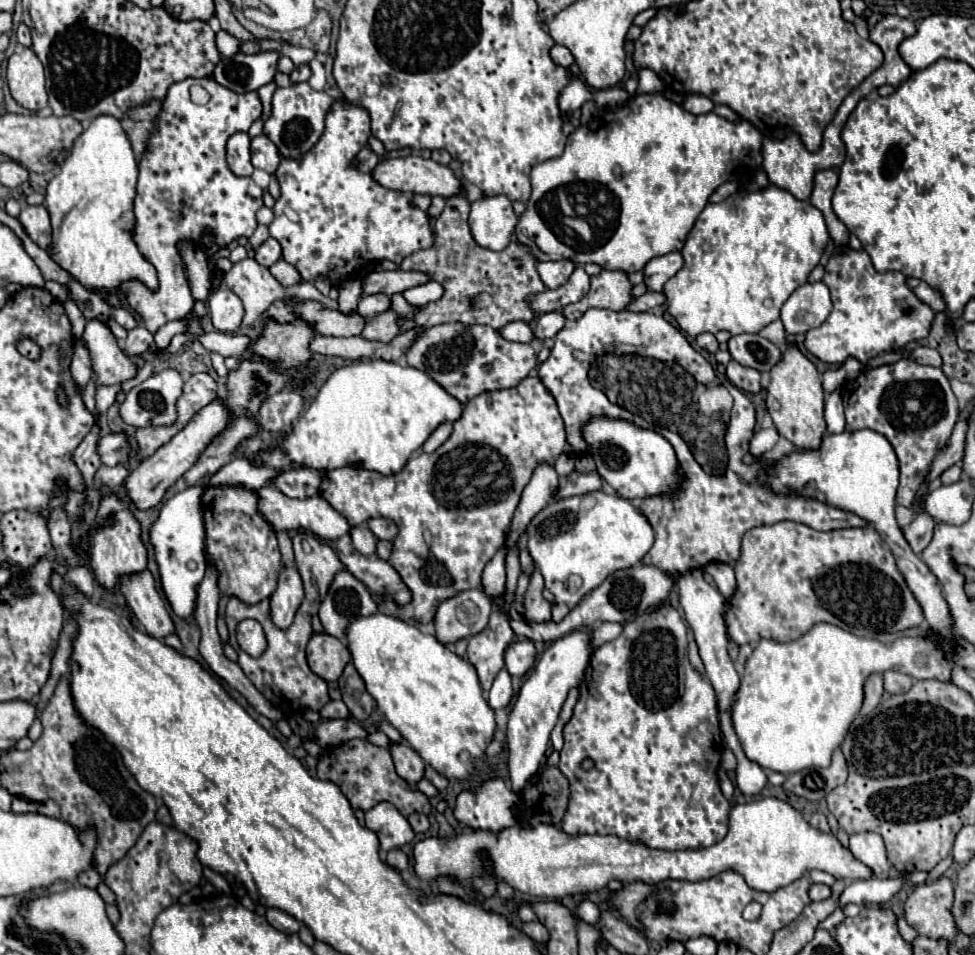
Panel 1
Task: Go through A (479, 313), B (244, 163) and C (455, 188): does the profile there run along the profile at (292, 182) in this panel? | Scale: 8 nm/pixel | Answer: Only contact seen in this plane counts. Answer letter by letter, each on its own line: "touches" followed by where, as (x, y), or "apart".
A: touches (423, 249)
B: apart
C: touches (389, 188)

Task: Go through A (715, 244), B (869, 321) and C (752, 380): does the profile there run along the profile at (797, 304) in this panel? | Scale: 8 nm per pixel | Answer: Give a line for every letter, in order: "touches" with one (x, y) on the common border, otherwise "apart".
A: touches (788, 298)
B: touches (830, 310)
C: apart

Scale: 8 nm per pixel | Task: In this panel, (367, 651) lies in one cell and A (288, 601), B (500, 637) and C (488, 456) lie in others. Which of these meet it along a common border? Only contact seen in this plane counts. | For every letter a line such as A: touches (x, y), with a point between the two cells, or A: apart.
A: apart
B: touches (476, 675)
C: touches (397, 617)

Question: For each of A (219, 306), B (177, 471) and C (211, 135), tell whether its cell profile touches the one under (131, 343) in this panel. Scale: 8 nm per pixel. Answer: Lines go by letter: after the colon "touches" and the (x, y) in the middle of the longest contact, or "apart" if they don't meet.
A: apart
B: apart
C: touches (147, 329)

